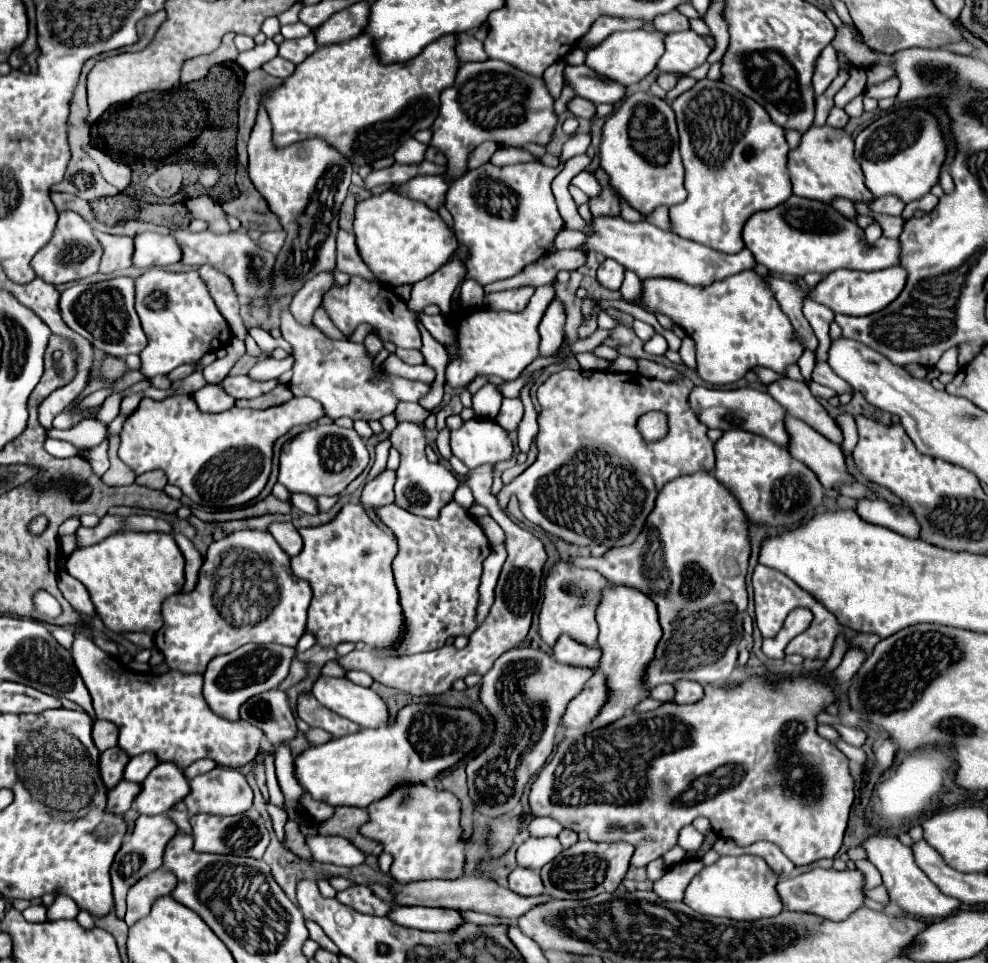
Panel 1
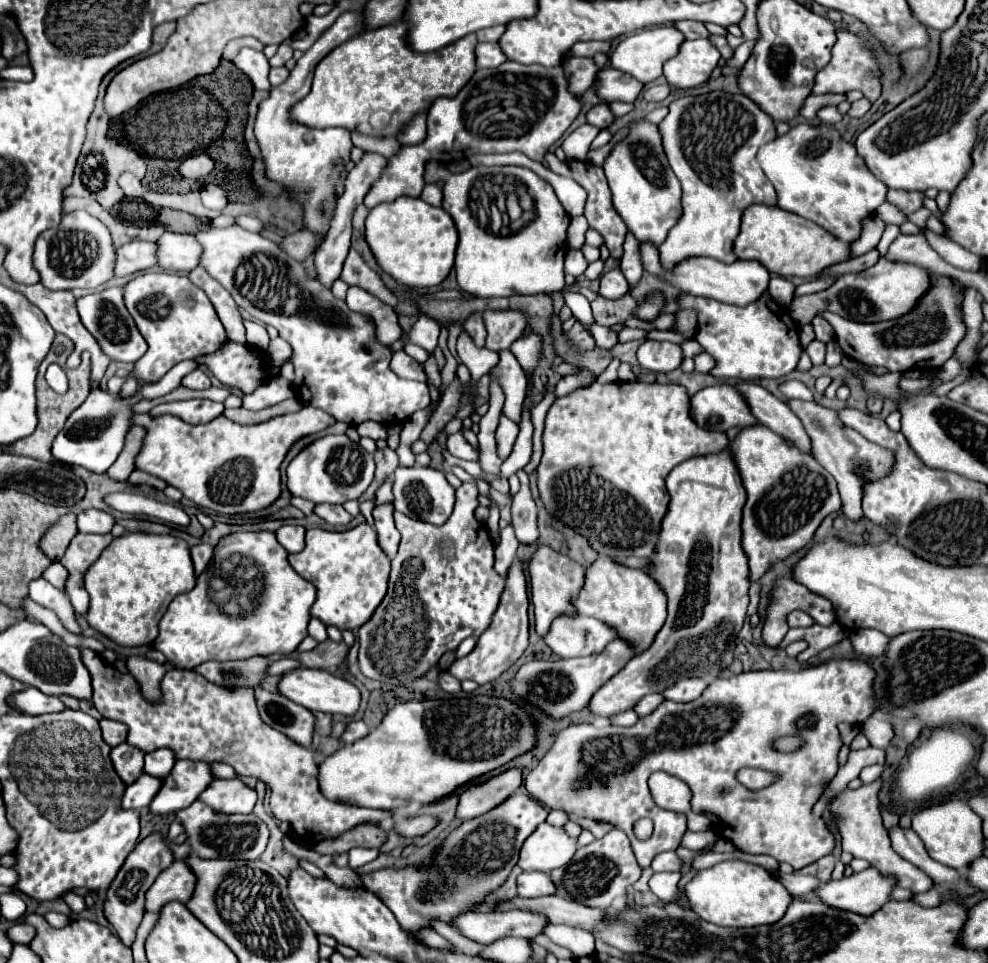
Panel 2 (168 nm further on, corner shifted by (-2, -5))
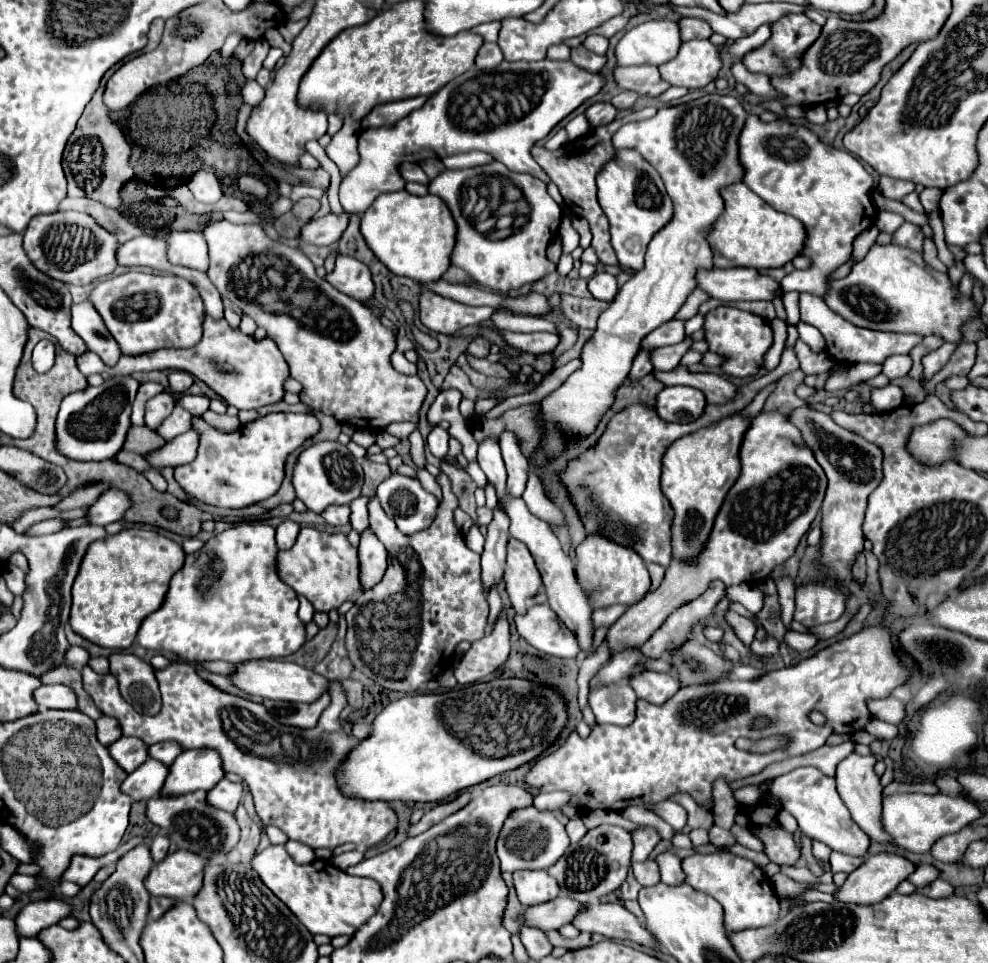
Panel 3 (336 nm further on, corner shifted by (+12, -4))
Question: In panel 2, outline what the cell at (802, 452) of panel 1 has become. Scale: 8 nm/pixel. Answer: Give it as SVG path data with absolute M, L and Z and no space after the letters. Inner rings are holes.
M742 383L738 385L738 389L748 399L754 417L758 417L762 425L770 427L774 433L796 445L802 453L812 453L810 437L806 437L802 423L798 421L798 417L794 417L784 401L776 399L772 393L756 383Z

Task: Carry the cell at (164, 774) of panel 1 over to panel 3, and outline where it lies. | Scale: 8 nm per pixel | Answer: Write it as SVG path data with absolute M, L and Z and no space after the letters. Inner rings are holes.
M184 750L170 766L170 774L164 782L162 792L168 792L170 796L180 796L180 792L212 790L224 778L224 774L226 772L216 750Z

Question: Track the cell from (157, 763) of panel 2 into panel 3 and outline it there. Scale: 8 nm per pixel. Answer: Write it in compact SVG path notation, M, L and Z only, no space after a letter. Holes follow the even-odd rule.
M174 740L158 742L158 744L150 746L150 750L148 750L150 758L156 758L156 760L160 760L160 762L168 764L168 766L176 760L176 756L178 756L180 752L182 752L182 746L180 746L178 742L174 742Z

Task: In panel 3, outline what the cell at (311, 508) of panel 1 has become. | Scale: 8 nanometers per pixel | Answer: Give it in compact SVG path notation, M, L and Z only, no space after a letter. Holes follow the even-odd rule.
M332 506L328 512L322 512L322 518L330 526L344 526L350 522L350 508L348 506Z

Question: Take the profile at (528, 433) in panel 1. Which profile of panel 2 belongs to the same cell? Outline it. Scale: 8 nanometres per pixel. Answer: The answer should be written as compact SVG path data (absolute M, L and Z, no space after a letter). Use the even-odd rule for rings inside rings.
M520 469L516 473L520 477L520 491L514 495L514 503L512 503L512 525L518 541L520 543L534 543L538 541L538 525L536 525L536 503L530 495L529 476L524 469Z

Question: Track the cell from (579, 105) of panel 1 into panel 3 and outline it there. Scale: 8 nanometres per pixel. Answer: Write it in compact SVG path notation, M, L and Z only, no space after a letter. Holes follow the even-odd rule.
M598 102L586 110L586 118L590 120L590 124L594 128L602 126L602 124L610 124L616 118L616 114L618 114L618 110L608 102Z

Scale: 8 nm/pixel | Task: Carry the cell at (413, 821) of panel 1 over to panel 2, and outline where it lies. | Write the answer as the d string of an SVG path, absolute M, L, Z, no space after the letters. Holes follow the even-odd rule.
M392 815L392 821L394 821L394 831L406 839L422 837L438 825L438 817L434 815L416 815L416 817Z

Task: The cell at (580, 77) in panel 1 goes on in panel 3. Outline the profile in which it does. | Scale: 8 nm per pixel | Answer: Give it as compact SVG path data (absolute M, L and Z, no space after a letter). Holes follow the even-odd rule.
M642 64L642 66L620 66L614 72L616 82L624 90L634 90L640 96L660 96L670 88L666 80L662 80L658 66L652 64Z

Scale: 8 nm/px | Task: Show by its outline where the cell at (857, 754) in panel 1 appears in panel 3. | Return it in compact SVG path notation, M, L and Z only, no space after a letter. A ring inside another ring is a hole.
M850 754L848 758L844 758L838 768L836 768L836 786L838 786L838 794L844 800L844 804L848 806L852 820L872 838L872 840L880 840L880 842L892 842L892 838L880 828L880 812L882 812L882 784L880 784L880 776L874 772L874 764L876 758L870 756L860 756L860 754Z

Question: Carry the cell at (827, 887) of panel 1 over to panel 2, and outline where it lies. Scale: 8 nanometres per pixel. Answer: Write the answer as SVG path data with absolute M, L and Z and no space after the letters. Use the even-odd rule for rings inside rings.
M874 867L852 873L850 877L842 877L838 881L830 879L822 883L814 893L818 901L858 913L858 915L872 915L876 913L886 901L890 901L890 893L894 889L894 879L892 877L882 877Z

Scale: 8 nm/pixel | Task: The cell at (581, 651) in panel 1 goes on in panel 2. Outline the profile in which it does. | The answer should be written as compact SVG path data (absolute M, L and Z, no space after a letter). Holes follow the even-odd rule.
M560 617L544 637L546 645L562 659L600 653L616 637L614 629L592 617Z

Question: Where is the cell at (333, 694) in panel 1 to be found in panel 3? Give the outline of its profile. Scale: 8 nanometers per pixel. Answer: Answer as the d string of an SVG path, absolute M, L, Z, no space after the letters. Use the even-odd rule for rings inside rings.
M246 660L230 678L232 684L246 694L284 702L312 702L320 692L324 692L324 688L328 688L328 680L324 676L288 660Z

